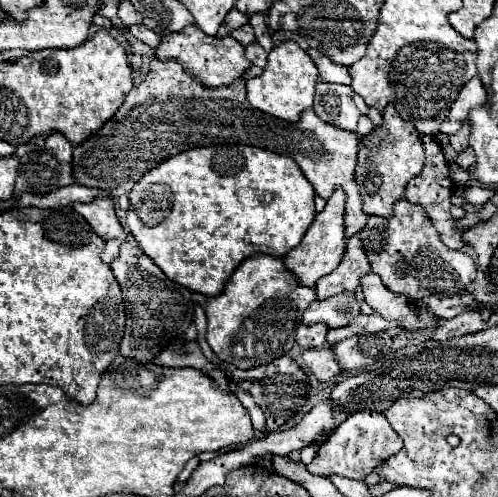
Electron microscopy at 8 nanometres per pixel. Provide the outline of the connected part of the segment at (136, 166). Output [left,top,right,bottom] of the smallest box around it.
[72,58,368,238]

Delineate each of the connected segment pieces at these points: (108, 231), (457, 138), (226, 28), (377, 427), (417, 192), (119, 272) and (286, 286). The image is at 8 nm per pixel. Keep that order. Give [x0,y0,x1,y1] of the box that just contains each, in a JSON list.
[[74,198,128,242],[450,124,470,152],[216,8,248,38],[308,410,402,480],[404,136,466,250],[110,240,194,362],[204,254,314,370]]

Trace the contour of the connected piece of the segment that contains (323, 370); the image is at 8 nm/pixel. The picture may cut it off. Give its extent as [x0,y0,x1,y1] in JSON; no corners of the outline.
[304,348,342,382]

